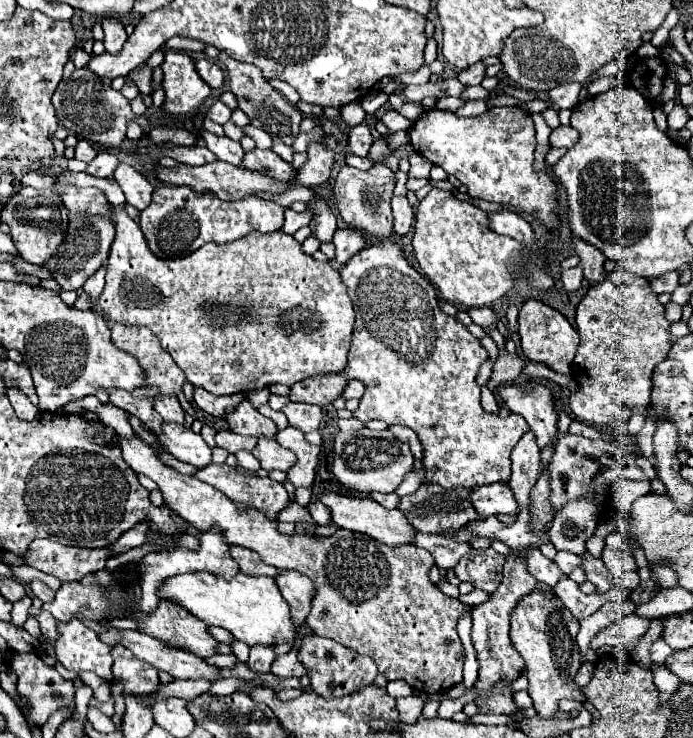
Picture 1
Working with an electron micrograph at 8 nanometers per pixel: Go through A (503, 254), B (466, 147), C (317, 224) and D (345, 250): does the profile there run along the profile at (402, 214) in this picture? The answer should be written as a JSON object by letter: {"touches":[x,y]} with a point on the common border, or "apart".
{"A":{"touches":[413,219]},"B":"apart","C":"apart","D":"apart"}

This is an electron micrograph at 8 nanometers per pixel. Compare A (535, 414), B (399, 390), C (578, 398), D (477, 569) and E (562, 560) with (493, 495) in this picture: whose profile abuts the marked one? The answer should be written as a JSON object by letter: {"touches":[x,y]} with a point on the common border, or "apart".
{"A":"apart","B":{"touches":[490,483]},"C":"apart","D":"apart","E":"apart"}

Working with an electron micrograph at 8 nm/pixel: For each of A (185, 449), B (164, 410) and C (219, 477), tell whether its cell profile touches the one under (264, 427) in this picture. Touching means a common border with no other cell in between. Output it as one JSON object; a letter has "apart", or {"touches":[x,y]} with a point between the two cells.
{"A":"apart","B":"apart","C":"apart"}

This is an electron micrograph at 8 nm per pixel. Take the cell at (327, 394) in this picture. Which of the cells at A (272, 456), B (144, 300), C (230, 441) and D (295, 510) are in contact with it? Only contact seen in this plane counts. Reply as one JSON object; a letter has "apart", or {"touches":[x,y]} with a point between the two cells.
{"A":"apart","B":{"touches":[315,376]},"C":"apart","D":"apart"}

